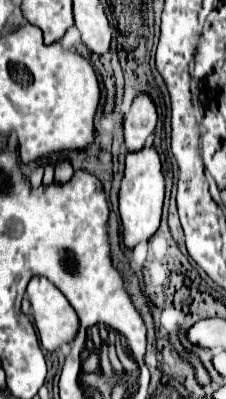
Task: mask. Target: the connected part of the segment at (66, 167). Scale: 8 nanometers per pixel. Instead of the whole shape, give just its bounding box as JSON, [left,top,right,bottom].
[56,158,74,182]

